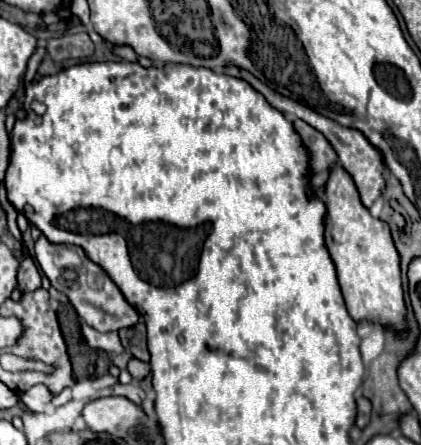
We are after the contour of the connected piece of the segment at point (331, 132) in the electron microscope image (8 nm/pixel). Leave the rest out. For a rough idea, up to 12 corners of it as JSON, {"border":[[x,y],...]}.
{"border":[[264,89],[276,109],[324,133],[366,207],[384,193],[388,169],[362,131]]}

